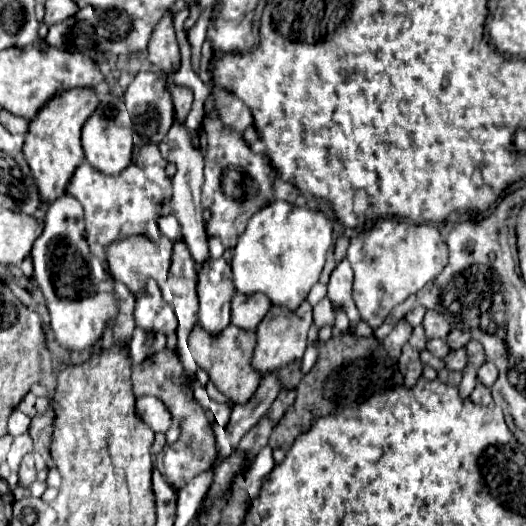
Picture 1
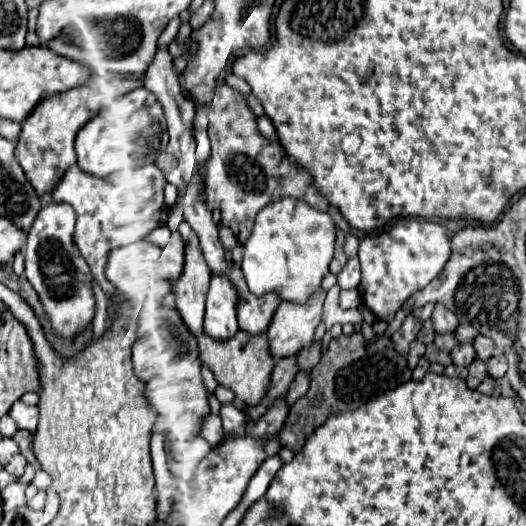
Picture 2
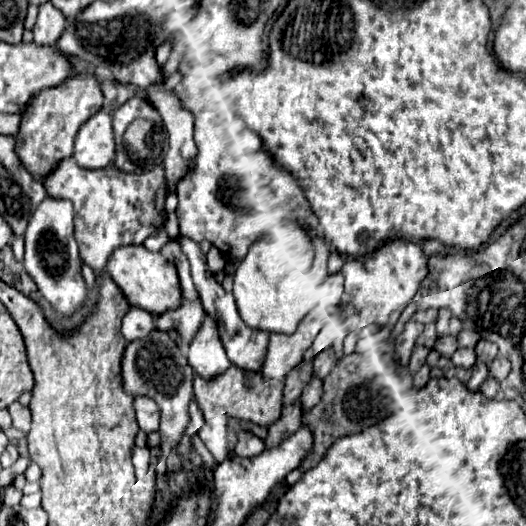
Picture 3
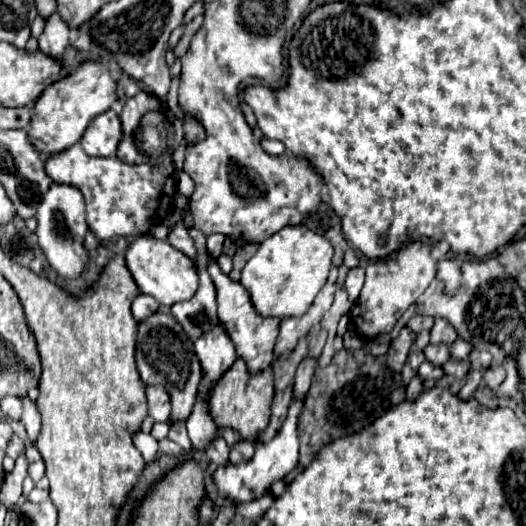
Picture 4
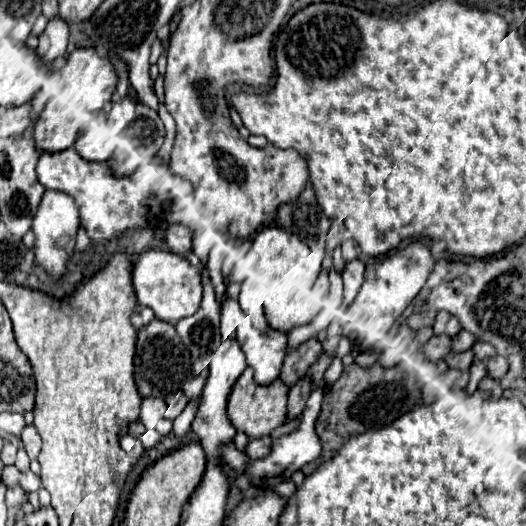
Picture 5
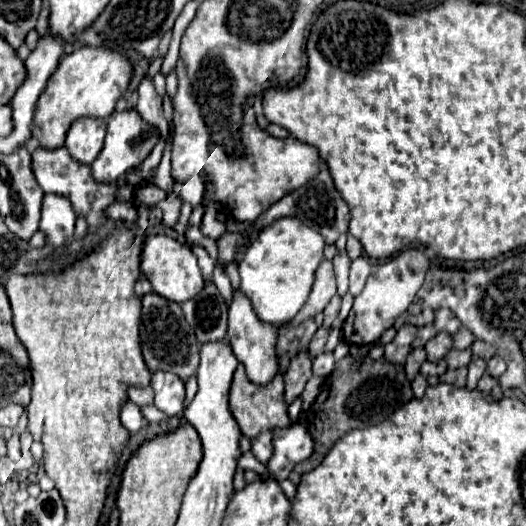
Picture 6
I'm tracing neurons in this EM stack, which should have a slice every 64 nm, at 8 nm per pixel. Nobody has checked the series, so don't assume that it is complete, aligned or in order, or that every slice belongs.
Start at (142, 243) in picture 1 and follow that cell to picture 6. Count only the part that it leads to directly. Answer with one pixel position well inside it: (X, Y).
(172, 268)

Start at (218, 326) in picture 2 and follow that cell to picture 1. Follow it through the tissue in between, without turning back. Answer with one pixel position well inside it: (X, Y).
(216, 284)

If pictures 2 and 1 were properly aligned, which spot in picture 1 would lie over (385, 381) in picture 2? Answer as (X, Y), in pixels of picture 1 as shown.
(376, 386)

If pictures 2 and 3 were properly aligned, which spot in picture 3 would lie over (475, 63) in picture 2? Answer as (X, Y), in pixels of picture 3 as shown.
(459, 80)

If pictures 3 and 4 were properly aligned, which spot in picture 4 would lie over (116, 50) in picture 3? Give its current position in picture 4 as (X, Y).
(123, 46)

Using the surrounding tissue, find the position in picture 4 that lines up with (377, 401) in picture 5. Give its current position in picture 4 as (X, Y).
(360, 400)

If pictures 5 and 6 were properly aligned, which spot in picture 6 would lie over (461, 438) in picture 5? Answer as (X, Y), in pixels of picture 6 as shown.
(448, 432)

